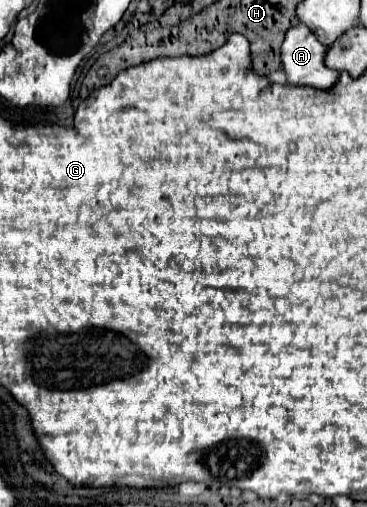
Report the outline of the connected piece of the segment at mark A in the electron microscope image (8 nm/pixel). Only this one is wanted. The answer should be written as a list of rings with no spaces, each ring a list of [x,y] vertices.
[[[297,24],[289,28],[281,44],[281,68],[287,76],[287,84],[321,90],[331,88],[339,74],[323,66],[325,50],[307,26]]]

